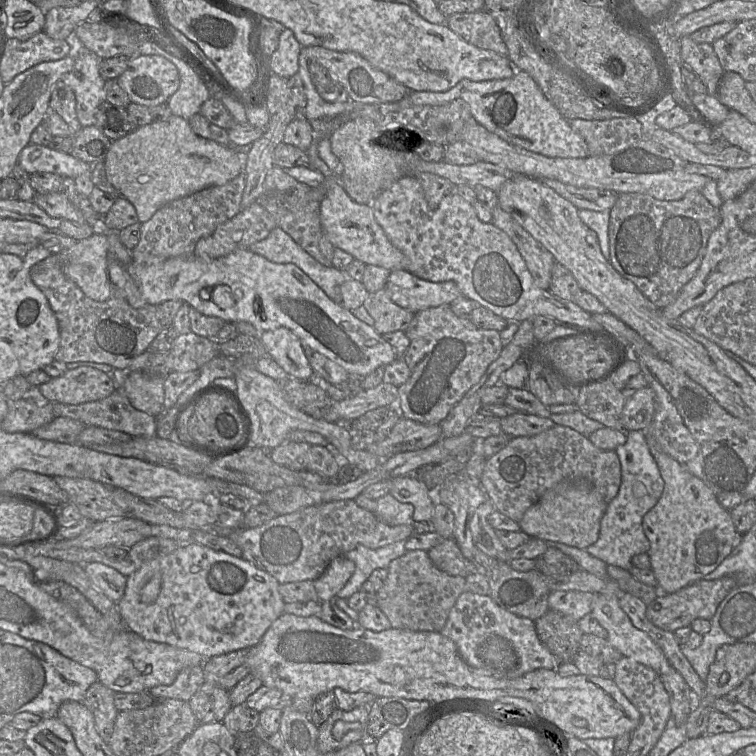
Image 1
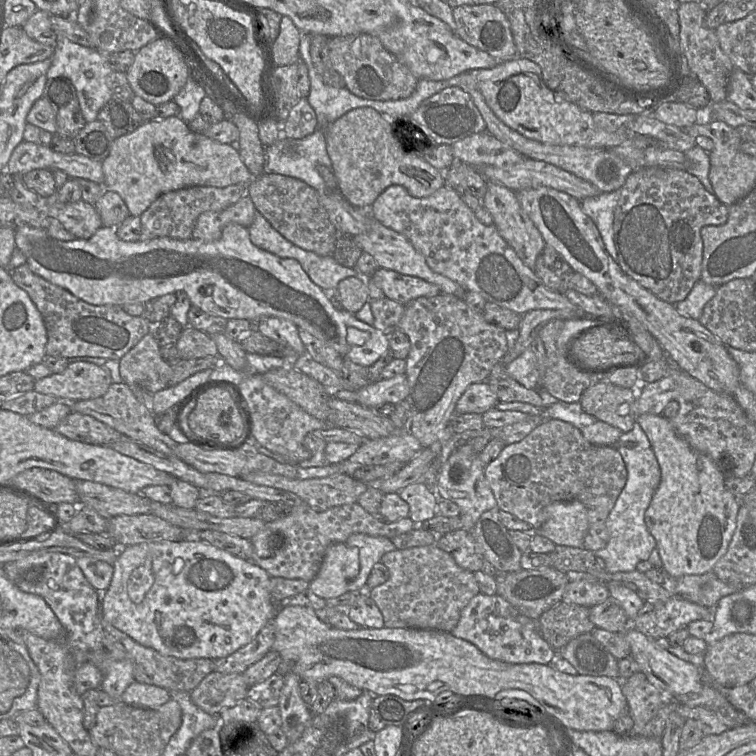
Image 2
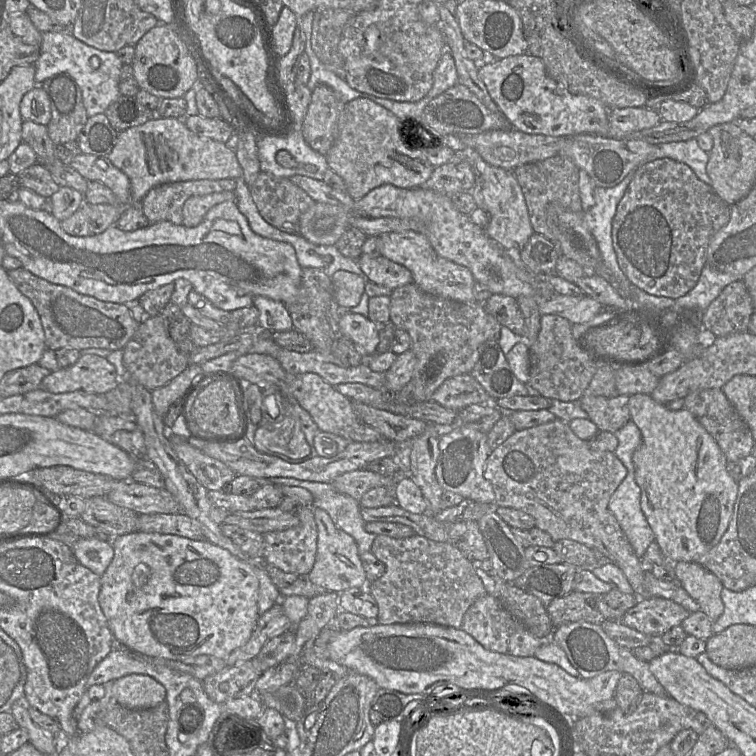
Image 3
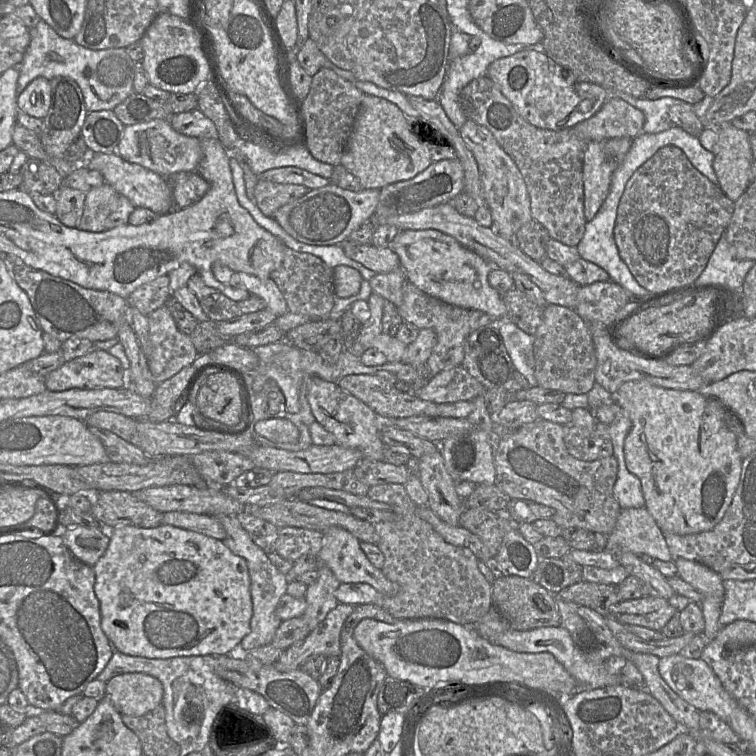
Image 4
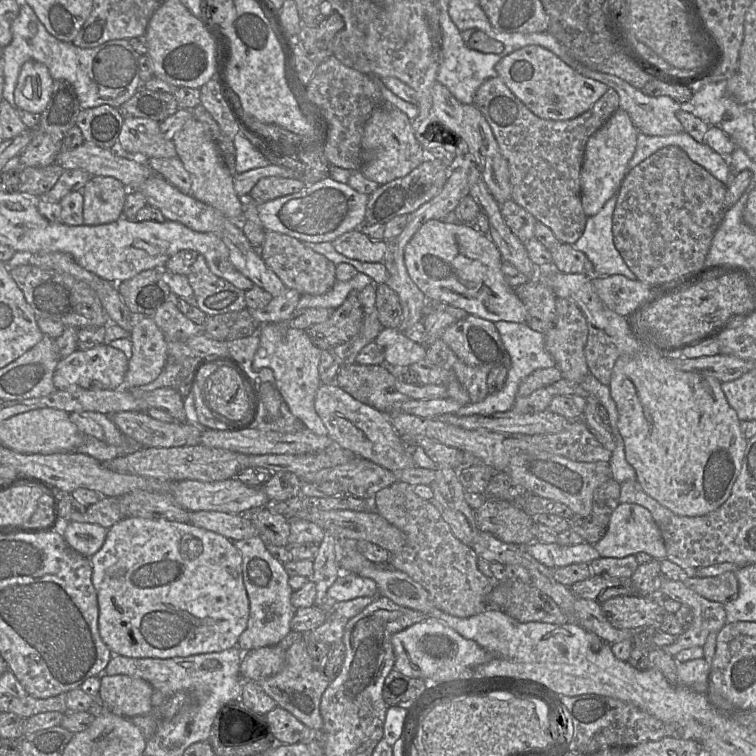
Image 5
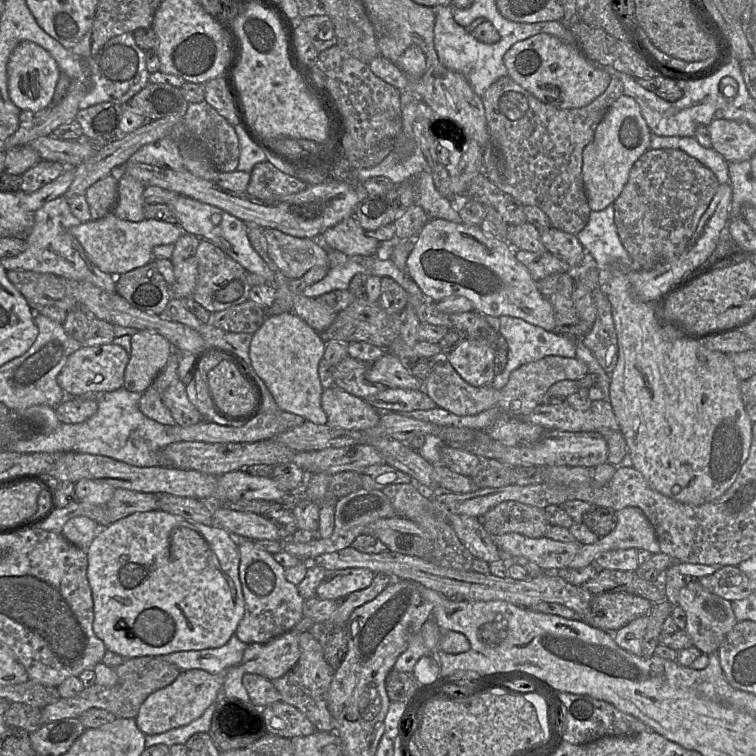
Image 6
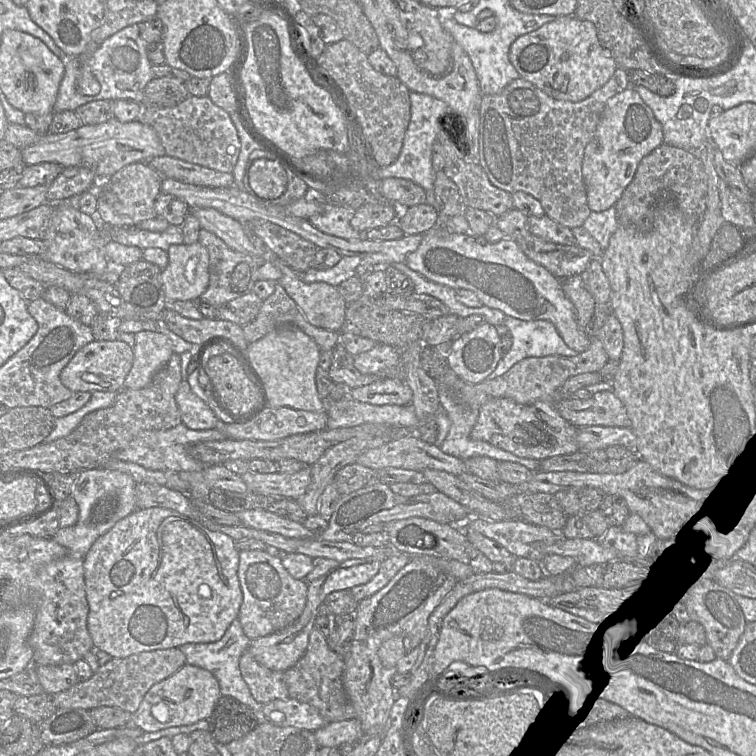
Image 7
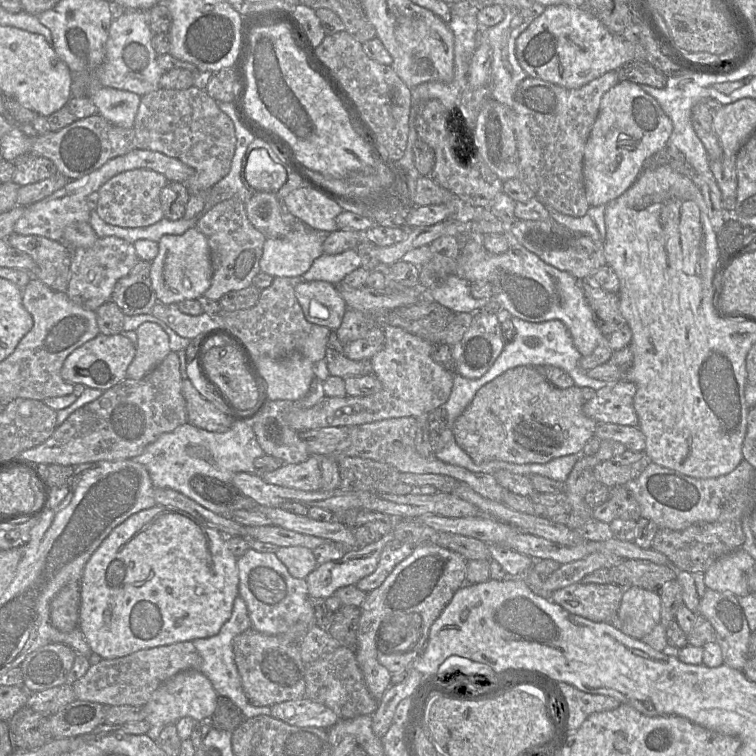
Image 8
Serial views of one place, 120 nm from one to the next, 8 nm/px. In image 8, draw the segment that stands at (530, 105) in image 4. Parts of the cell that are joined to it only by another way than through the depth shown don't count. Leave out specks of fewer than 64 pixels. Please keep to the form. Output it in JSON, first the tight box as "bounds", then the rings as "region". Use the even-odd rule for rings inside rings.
{"bounds":[515,4,636,89],"region":[[[565,4],[546,6],[543,13],[518,36],[515,52],[520,66],[530,77],[568,89],[580,88],[606,72],[617,70],[636,58],[635,45],[611,33],[588,7],[573,7]]]}

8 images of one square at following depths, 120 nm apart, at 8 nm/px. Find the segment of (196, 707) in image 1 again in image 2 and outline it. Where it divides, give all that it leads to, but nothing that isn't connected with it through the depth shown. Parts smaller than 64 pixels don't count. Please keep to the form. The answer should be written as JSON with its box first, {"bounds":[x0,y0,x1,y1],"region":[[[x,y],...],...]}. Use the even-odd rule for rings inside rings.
{"bounds":[190,671,249,716],"region":[[[212,671],[190,693],[191,701],[204,712],[219,716],[227,708],[247,699],[249,686],[242,674]]]}

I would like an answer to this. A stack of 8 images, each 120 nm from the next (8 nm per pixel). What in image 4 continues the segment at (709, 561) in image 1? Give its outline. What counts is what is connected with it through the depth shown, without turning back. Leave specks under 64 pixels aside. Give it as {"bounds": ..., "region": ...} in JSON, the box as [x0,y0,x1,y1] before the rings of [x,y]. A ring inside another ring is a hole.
{"bounds":[612,380,743,535],"region":[[[646,380],[627,381],[612,395],[613,400],[627,414],[632,423],[631,430],[625,438],[624,443],[624,456],[627,469],[640,480],[645,507],[659,528],[662,532],[670,532],[678,535],[697,534],[712,530],[721,521],[732,502],[740,480],[743,460],[738,452],[737,437],[727,428],[724,422],[724,410],[726,408],[718,399],[705,396],[697,391],[663,388]]]}

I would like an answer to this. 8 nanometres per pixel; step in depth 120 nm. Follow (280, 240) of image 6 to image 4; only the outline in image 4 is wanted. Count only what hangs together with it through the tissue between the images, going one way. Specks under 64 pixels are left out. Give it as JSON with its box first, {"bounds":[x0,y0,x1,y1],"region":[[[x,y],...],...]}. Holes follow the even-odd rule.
{"bounds":[270,248,336,320],"region":[[[286,248],[281,266],[270,274],[282,292],[288,311],[301,314],[315,320],[330,318],[336,294],[334,284],[334,269],[330,268],[319,257],[309,253],[297,252]]]}

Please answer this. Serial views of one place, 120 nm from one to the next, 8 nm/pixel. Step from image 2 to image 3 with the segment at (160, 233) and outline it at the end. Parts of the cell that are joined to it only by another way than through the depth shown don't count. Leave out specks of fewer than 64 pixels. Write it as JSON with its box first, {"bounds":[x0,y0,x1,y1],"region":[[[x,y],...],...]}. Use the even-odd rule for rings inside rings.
{"bounds":[141,179,236,224],"region":[[[200,179],[162,184],[152,188],[141,203],[141,209],[150,224],[169,221],[183,224],[182,208],[191,196],[206,195],[223,191],[234,191],[236,179]]]}

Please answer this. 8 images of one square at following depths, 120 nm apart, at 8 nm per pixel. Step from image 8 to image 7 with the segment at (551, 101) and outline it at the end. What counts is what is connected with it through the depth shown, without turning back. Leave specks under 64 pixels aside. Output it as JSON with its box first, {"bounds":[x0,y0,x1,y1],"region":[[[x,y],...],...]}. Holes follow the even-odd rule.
{"bounds":[479,67,630,229],"region":[[[617,67],[611,78],[579,102],[555,99],[531,82],[518,78],[494,95],[482,95],[479,108],[479,165],[489,181],[510,194],[525,192],[536,198],[545,215],[569,229],[583,226],[591,210],[581,167],[585,146],[593,139],[606,102],[630,86],[628,71]]]}

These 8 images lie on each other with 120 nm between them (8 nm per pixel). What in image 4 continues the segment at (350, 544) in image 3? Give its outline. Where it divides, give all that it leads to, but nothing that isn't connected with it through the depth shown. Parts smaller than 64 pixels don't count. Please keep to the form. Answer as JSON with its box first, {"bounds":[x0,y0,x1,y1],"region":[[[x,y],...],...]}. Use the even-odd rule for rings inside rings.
{"bounds":[318,526,399,596],"region":[[[333,526],[323,532],[318,562],[328,567],[340,583],[366,583],[386,596],[395,596],[399,591],[399,585],[390,581],[381,569],[376,568],[369,561],[360,548],[360,541],[343,528]]]}

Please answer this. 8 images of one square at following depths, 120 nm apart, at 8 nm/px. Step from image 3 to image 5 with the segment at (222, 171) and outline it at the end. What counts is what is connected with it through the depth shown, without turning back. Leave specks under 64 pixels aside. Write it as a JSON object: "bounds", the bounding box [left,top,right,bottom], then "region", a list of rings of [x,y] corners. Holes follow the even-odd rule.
{"bounds":[118,118,178,159],"region":[[[125,118],[118,140],[121,147],[140,159],[178,156],[173,140],[166,140],[158,121],[148,118]]]}

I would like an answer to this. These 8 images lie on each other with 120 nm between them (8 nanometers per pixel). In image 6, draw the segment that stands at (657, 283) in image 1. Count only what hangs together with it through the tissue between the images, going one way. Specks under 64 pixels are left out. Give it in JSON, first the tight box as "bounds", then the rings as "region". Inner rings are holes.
{"bounds":[613,150,719,270],"region":[[[681,150],[644,152],[632,166],[626,185],[613,203],[617,234],[631,261],[628,270],[649,270],[680,256],[719,185],[710,169]]]}

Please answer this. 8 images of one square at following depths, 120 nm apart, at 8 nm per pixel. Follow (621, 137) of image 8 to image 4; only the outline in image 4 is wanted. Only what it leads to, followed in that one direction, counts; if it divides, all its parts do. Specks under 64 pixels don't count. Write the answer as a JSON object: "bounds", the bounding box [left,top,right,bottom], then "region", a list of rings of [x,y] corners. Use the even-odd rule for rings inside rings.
{"bounds":[582,141,613,222],"region":[[[599,141],[587,144],[582,165],[583,209],[587,222],[591,221],[606,199],[613,172],[604,159]]]}

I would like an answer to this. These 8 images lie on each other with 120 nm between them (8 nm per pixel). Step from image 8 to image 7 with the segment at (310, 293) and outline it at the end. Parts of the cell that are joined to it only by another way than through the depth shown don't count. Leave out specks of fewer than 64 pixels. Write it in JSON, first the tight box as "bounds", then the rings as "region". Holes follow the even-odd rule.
{"bounds":[262,247,348,333],"region":[[[268,247],[265,249],[262,259],[273,263],[281,271],[282,277],[278,282],[283,286],[287,294],[295,301],[310,324],[317,328],[323,328],[338,333],[340,332],[345,320],[348,303],[339,293],[337,287],[325,282],[305,283],[302,280],[301,275],[284,264]]]}

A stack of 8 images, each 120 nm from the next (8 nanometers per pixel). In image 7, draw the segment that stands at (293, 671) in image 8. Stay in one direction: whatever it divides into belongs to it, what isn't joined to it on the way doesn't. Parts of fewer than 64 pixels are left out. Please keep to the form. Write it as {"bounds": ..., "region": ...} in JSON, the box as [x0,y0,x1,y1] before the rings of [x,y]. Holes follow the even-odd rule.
{"bounds":[239,650,290,704],"region":[[[249,650],[241,655],[239,668],[244,681],[257,702],[267,704],[273,700],[290,698],[284,682],[284,672],[273,671],[262,666]]]}

